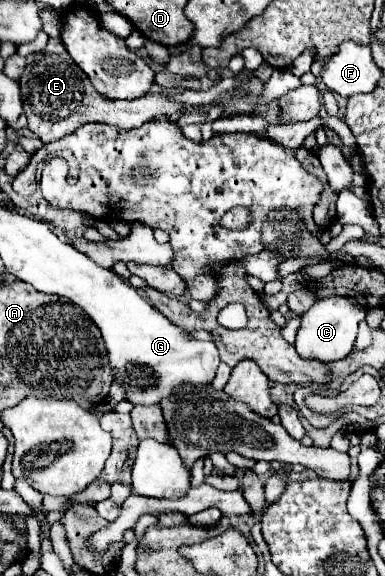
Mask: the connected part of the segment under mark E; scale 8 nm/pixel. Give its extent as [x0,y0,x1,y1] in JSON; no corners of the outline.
[19,40,191,144]

